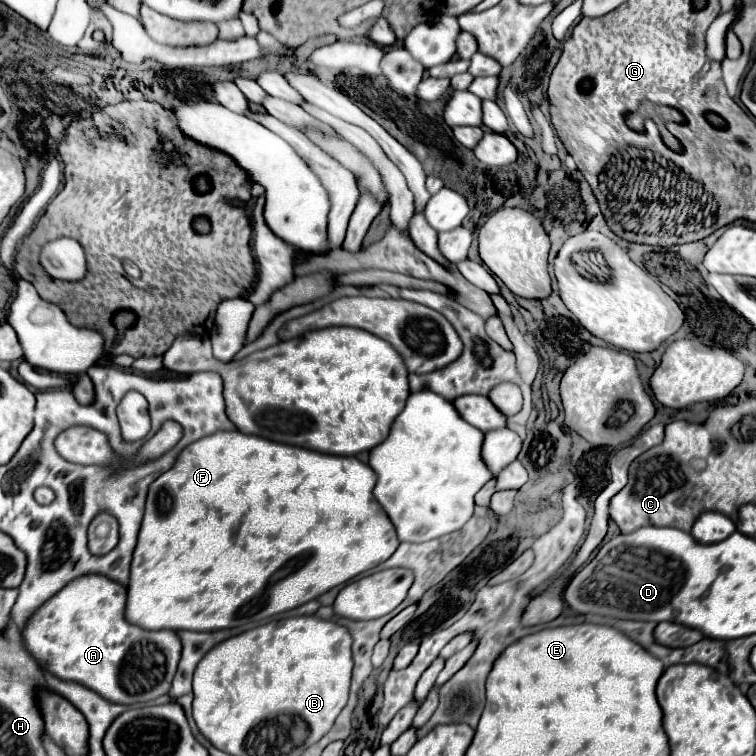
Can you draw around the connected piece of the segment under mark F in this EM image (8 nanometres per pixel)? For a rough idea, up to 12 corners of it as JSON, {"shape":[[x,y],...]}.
{"shape":[[216,432],[152,486],[126,620],[262,622],[398,548],[376,472]]}

